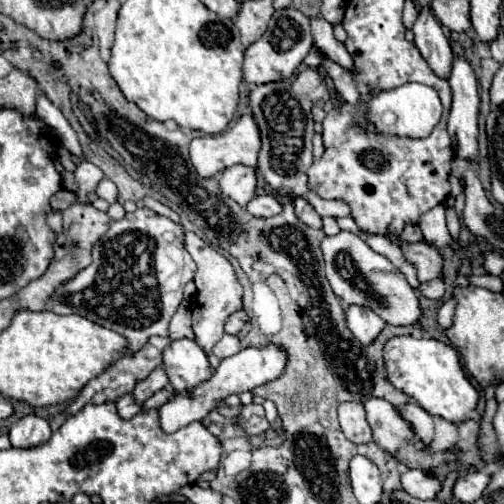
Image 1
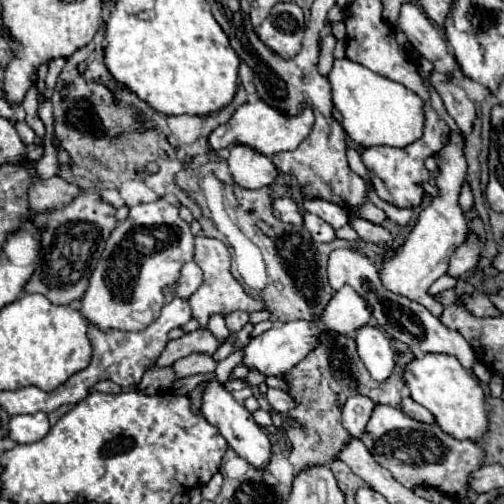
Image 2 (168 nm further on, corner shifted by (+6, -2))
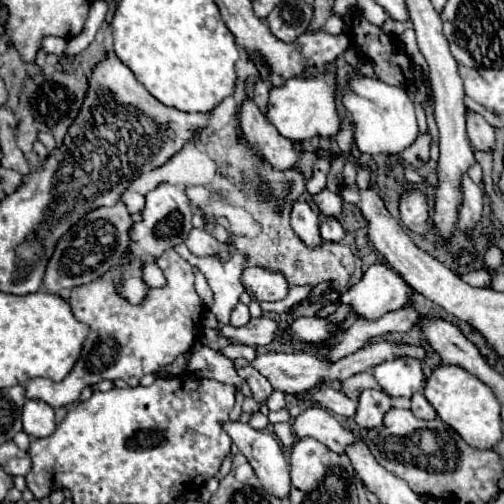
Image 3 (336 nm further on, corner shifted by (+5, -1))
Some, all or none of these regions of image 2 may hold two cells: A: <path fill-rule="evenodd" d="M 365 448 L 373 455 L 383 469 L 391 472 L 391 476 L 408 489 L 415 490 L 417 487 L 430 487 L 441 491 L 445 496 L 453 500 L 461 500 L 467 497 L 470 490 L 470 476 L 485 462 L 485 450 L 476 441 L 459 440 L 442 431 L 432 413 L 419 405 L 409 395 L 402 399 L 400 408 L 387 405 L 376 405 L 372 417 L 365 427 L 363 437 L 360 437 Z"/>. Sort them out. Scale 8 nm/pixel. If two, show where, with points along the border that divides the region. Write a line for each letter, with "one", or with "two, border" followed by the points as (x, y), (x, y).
A: two, border (401, 407), (404, 412), (416, 420), (426, 423), (434, 422)

